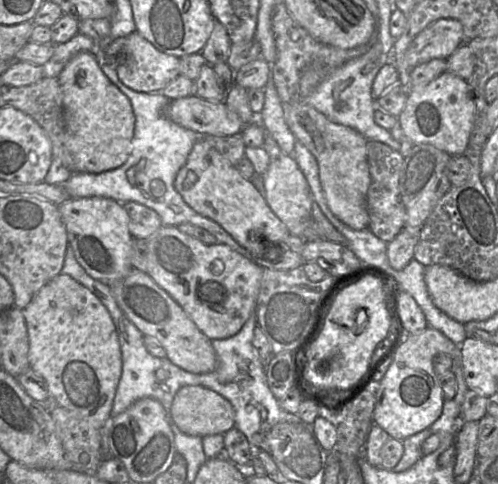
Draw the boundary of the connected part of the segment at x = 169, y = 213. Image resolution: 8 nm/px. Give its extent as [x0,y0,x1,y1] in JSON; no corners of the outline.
[63,51,250,255]

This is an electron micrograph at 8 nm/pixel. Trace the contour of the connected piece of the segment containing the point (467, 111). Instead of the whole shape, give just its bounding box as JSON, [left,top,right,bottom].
[398,71,475,156]

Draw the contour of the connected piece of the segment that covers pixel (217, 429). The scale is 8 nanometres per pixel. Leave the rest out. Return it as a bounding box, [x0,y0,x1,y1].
[170,385,235,437]

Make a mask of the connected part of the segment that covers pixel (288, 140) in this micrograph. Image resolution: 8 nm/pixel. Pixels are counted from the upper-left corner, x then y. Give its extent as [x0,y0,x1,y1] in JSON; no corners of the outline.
[257,73,296,156]

